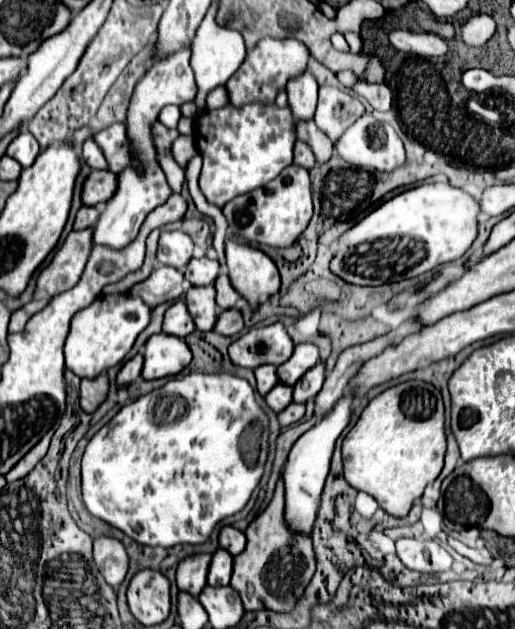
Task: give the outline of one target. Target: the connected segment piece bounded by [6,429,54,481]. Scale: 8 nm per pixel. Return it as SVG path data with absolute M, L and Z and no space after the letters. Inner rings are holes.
M50 429L18 463L16 463L16 467L12 467L8 473L6 473L6 479L8 481L16 481L16 479L22 479L24 475L28 475L32 469L34 469L34 465L46 455L46 451L48 451L48 445L50 445L50 437L52 437L52 431L54 429Z

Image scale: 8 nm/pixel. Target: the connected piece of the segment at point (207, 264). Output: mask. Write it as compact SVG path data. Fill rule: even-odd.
M192 257L192 261L188 261L184 277L192 283L192 285L210 285L214 283L218 275L218 261L212 261L208 257Z

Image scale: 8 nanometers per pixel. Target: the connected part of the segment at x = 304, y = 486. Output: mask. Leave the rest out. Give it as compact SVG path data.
M344 393L342 399L336 403L336 407L332 407L332 413L328 413L328 417L322 417L312 429L302 433L300 439L290 449L284 467L284 483L286 483L286 521L294 531L306 535L312 533L312 525L320 505L320 493L330 469L334 443L344 431L344 427L350 423L350 413L352 413L352 393Z

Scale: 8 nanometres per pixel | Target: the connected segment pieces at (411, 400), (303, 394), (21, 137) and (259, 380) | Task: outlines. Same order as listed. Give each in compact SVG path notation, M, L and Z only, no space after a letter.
M406 381L386 389L374 397L362 411L358 423L342 441L344 479L356 489L372 495L378 505L392 517L406 517L414 499L418 499L426 485L432 483L444 465L446 435L444 435L444 405L440 391L424 381Z
M318 363L294 385L292 401L306 403L308 399L314 399L316 393L322 389L322 383L324 383L324 363Z
M22 129L18 133L18 137L14 137L6 149L6 155L14 157L22 167L30 167L34 163L34 159L38 157L40 149L36 145L36 139L26 131Z
M260 365L260 367L254 369L254 375L256 375L256 389L262 397L278 383L274 365Z

